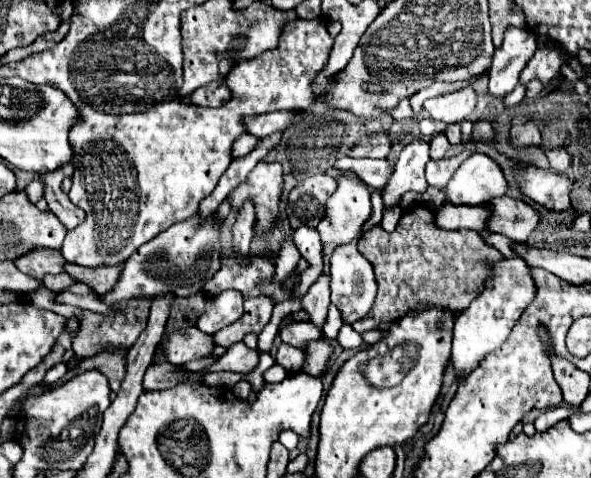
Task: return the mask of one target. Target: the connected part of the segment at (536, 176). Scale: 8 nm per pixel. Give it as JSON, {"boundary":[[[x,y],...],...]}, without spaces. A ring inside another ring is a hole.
{"boundary":[[[527,167],[519,177],[521,191],[535,203],[547,209],[567,209],[569,207],[569,191],[571,181],[563,175],[557,175],[549,169]]]}

